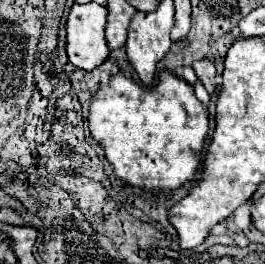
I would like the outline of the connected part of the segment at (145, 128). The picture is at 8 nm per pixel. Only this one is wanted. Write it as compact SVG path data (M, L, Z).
M162 71L158 85L152 87L142 87L124 75L112 75L110 83L92 95L88 125L124 183L148 191L174 191L196 175L208 135L208 111L196 99L194 87L170 71Z

